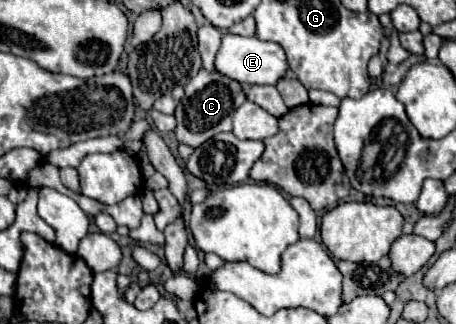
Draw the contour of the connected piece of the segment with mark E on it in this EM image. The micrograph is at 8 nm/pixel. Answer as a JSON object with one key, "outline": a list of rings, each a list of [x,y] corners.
{"outline":[[[224,33],[222,45],[214,59],[214,67],[218,73],[246,85],[276,85],[276,81],[284,77],[288,63],[286,63],[286,53],[278,43],[260,41],[258,37],[242,37],[242,35]]]}

